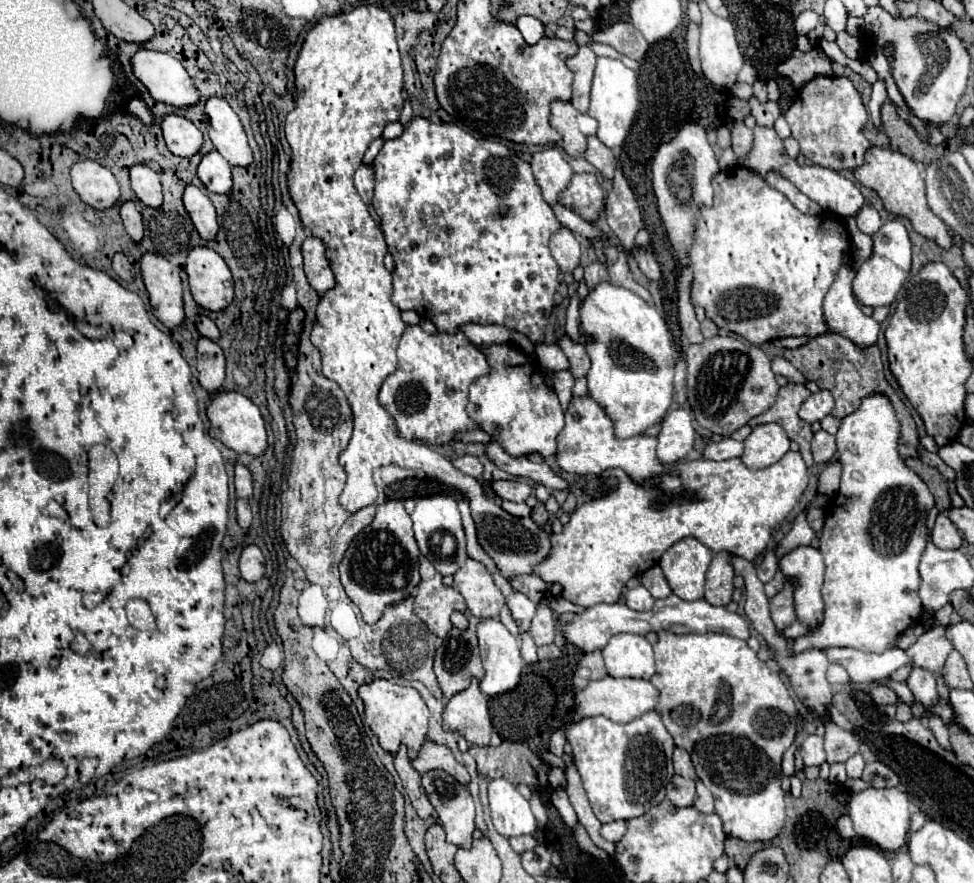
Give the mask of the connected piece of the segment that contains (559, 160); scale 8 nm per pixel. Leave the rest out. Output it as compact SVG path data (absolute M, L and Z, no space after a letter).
M546 148L542 152L534 154L532 160L532 170L536 176L536 182L542 188L542 196L548 204L558 204L560 192L568 188L574 170L572 166L564 160L564 156L556 148Z

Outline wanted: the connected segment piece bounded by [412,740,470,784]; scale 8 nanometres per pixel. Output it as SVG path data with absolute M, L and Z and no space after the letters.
M426 740L418 752L418 756L412 760L412 766L420 772L426 774L430 770L446 770L448 774L452 774L460 784L468 784L470 782L470 774L468 770L454 758L454 754L450 752L448 746L444 744L436 744L432 740Z

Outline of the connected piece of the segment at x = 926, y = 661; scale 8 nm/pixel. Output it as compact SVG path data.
M936 626L926 630L906 652L912 656L912 664L930 672L940 672L948 654L954 650L946 638L948 626Z

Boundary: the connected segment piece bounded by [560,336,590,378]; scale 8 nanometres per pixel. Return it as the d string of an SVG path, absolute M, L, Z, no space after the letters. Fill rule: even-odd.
M564 336L560 340L560 348L564 350L564 354L568 356L570 360L570 372L580 378L580 376L586 376L588 374L588 368L590 368L590 356L586 352L586 348L582 344L576 344L572 342L568 336Z

